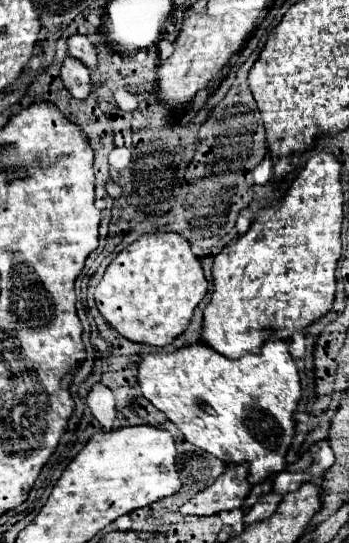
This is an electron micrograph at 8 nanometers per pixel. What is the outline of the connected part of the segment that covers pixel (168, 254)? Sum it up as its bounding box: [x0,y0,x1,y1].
[96,233,208,347]

